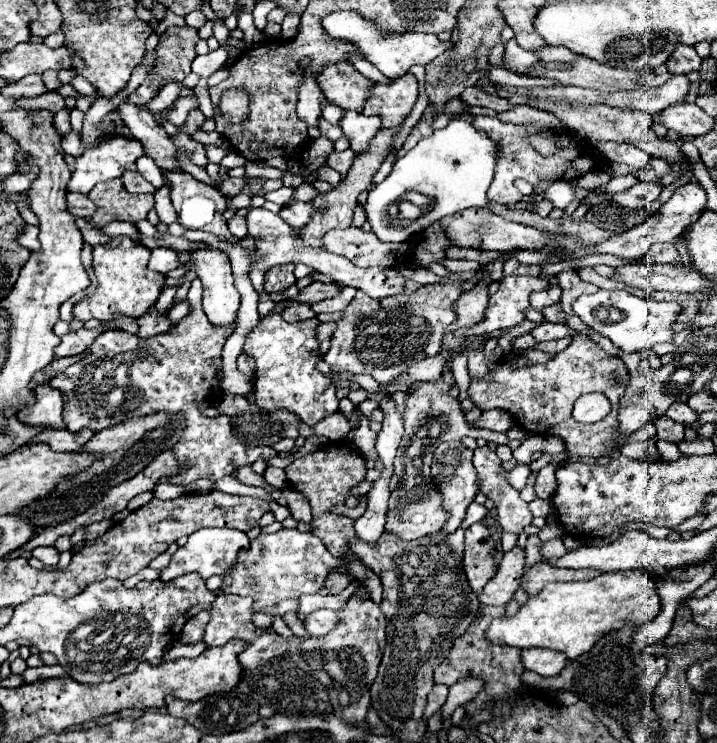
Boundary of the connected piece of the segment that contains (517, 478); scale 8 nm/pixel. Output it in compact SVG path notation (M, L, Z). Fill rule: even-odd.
M520 465L508 473L507 481L513 488L521 491L526 485L529 474L529 467L527 465Z

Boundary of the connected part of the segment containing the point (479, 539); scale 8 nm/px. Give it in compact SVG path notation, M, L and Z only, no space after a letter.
M472 524L466 530L464 548L464 574L470 588L478 594L484 584L496 574L494 564L494 542L484 524Z

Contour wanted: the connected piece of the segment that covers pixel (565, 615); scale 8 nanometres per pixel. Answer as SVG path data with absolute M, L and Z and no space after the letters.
M644 570L600 574L588 582L548 582L514 616L494 618L486 630L486 640L512 648L550 648L566 654L568 660L588 652L598 636L604 636L622 624L648 624L660 612L656 582Z

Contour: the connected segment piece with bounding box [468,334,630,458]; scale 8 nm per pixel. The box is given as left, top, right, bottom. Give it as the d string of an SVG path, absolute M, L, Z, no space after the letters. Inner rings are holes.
M580 334L570 342L566 350L538 366L516 366L512 358L498 360L494 370L490 370L486 376L470 380L468 398L482 412L492 408L508 412L528 434L558 436L566 442L566 448L572 454L598 458L608 454L614 448L614 442L622 438L616 436L616 412L618 400L624 394L628 380L628 370L620 358L608 356L596 342ZM588 392L602 392L610 400L612 410L600 422L580 424L572 418L572 406L582 394Z

